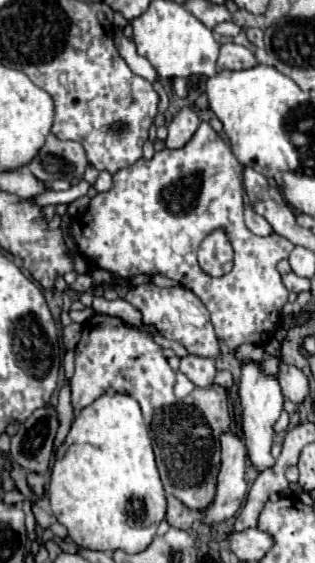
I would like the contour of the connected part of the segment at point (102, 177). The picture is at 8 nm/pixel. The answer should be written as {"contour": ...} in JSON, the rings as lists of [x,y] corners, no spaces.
{"contour":[[[103,170],[103,172],[99,174],[97,182],[95,182],[95,190],[97,190],[97,192],[107,192],[107,190],[111,190],[111,188],[113,188],[113,176],[111,176],[107,170]]]}

